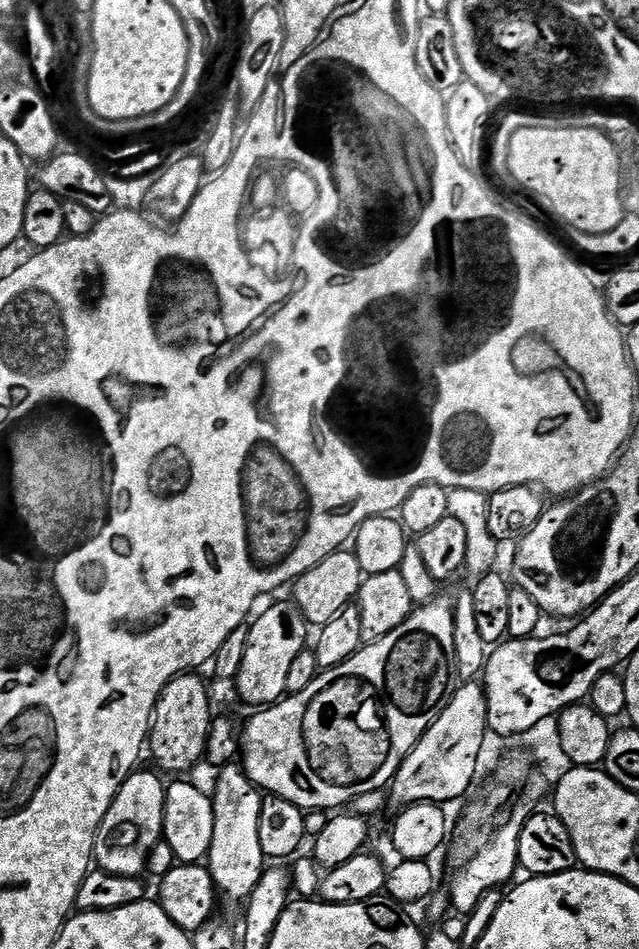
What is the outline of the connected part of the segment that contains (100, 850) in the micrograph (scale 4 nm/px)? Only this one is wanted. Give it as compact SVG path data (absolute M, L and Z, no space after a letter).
M137 770L126 778L126 782L118 790L110 810L106 810L106 818L102 818L100 829L96 835L95 863L99 871L123 876L140 876L148 867L148 855L154 846L161 843L164 834L164 793L165 781L155 776L157 773Z

